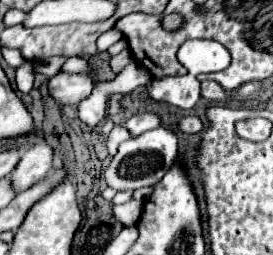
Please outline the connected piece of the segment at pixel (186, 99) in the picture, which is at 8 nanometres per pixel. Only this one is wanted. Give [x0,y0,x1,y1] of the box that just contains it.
[147,74,199,110]

